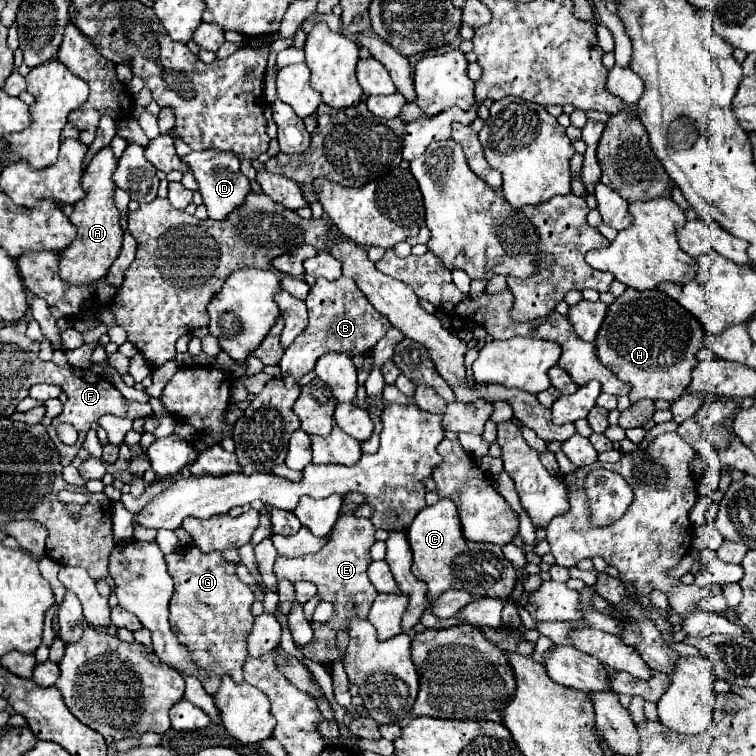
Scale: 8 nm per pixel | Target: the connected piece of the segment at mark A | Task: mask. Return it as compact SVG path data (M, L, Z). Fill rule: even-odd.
M103 148L89 164L81 178L81 186L85 190L85 198L79 200L73 206L71 222L77 228L77 238L69 248L61 252L59 260L59 278L67 280L67 284L77 284L77 286L89 286L91 282L97 282L99 278L105 278L113 260L121 252L121 240L123 240L123 230L119 226L119 212L113 206L113 172L117 168L117 160L111 152L111 148Z

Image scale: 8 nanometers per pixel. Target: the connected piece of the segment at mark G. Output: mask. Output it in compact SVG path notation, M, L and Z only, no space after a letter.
M183 546L179 552L165 556L165 562L167 562L169 576L175 580L175 592L173 592L171 604L169 604L169 612L171 612L169 624L171 624L171 630L175 632L175 636L181 640L181 644L187 648L189 658L205 672L205 676L201 678L205 692L213 696L219 690L219 682L225 674L231 676L235 682L243 682L243 664L247 658L245 640L253 626L251 604L253 604L255 596L253 596L251 588L237 578L235 564L227 562L223 558L223 554L219 554L219 552L203 554L201 550L197 550L197 546Z

